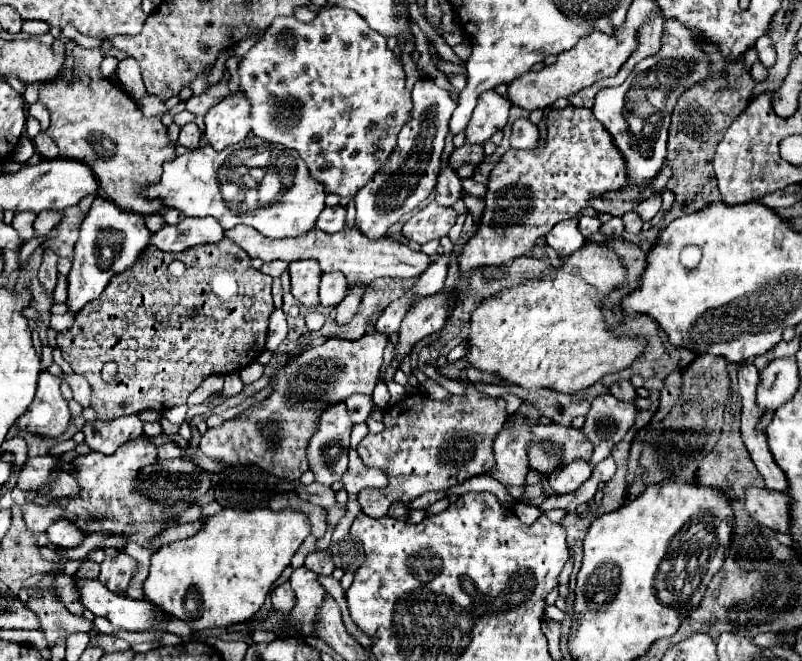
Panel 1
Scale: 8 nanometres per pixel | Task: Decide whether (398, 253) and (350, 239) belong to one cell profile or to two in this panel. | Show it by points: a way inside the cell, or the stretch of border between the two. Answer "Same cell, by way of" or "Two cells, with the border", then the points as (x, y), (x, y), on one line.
Same cell, by way of (373, 247)

